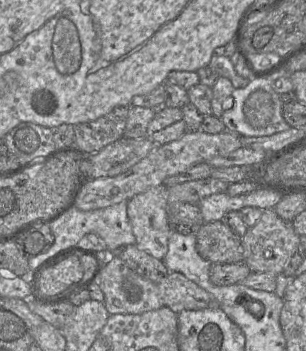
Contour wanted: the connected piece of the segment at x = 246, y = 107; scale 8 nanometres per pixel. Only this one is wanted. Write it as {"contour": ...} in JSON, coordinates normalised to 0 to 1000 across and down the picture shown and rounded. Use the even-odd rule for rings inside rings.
{"contour":[[[827,222],[801,248],[765,251],[758,262],[761,299],[732,313],[719,339],[742,370],[775,376],[788,387],[846,390],[886,387],[948,365],[922,328],[925,293],[889,251],[879,222]]]}

